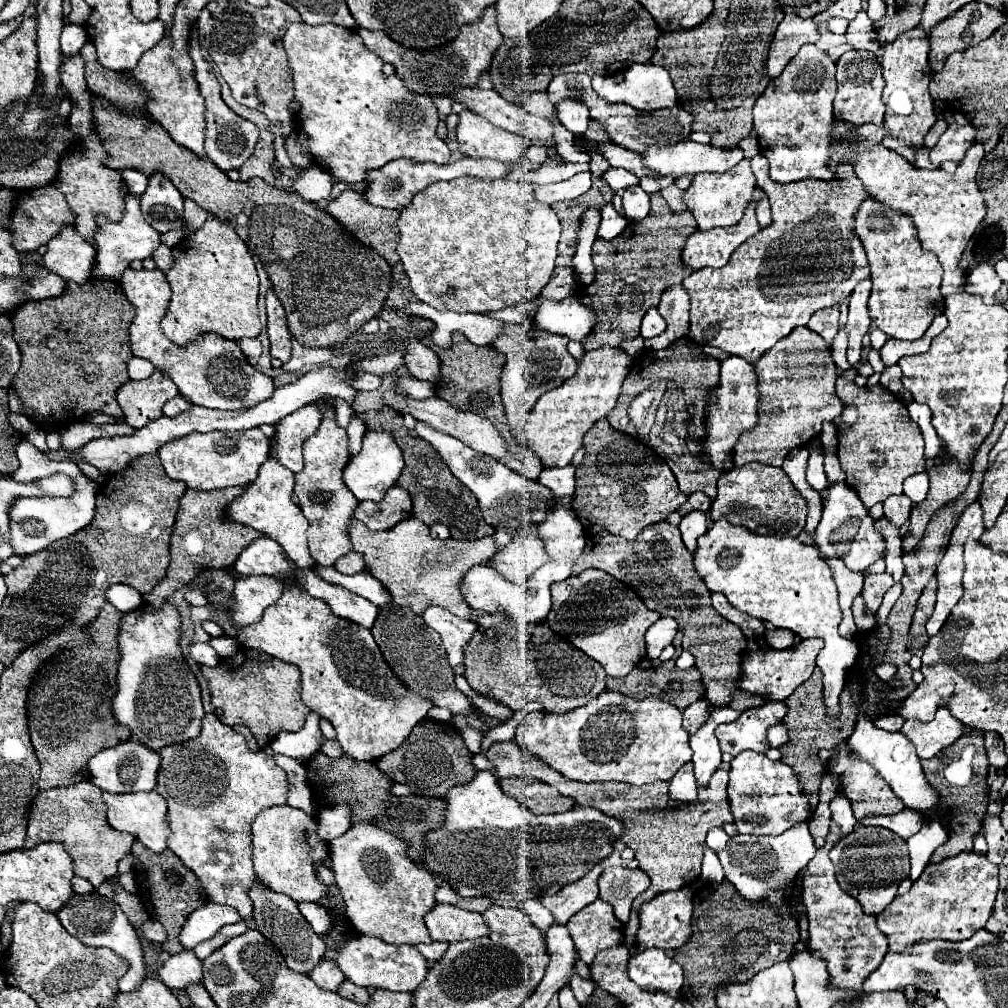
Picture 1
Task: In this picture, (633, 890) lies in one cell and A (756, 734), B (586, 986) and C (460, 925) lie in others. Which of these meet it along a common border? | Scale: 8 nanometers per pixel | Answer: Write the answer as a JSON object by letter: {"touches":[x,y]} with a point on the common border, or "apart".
{"A":"apart","B":"apart","C":"apart"}

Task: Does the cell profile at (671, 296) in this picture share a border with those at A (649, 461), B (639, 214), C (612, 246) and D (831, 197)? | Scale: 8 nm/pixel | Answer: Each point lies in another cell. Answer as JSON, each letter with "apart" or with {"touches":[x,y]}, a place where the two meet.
{"A":"apart","B":"apart","C":{"touches":[665,289]},"D":{"touches":[690,304]}}

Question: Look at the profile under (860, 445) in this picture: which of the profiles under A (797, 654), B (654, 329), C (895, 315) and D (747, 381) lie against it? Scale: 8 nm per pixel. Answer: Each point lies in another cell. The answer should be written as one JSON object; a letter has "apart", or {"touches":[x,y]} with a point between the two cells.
{"A":"apart","B":"apart","C":"apart","D":"apart"}

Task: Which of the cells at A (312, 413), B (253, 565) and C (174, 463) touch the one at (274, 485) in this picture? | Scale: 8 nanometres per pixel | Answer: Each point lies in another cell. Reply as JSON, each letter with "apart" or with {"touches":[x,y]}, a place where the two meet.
{"A":{"touches":[281,462]},"B":{"touches":[283,549]},"C":{"touches":[258,471]}}

